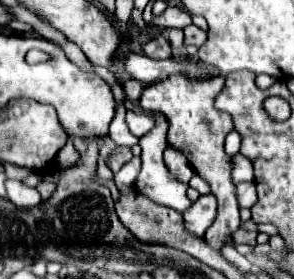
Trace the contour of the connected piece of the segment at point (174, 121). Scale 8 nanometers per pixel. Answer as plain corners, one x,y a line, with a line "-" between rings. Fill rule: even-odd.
171,75
163,81
157,81
149,87
145,87
141,101
139,101
139,105
143,109
163,111
163,115
169,121
169,135
167,135
169,145
173,149
181,151
189,159
195,173
209,181
211,193
219,201
219,209
217,209
217,219
207,229
205,237
207,237
209,245
215,245
215,249
223,249
225,245
235,247
231,235
241,223
239,221
239,205
235,199
235,185
231,179
233,165
231,165
231,157
225,155
225,151
223,151
223,141
225,141
225,135
229,131
233,131
233,121
227,113
221,113
213,107
213,101
215,101
217,93
223,89
223,85
225,85
223,75
201,79
201,81
193,81
183,75
-
161,95
165,95
165,97
161,99

